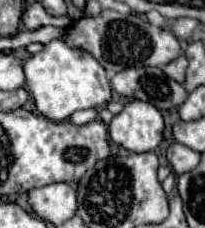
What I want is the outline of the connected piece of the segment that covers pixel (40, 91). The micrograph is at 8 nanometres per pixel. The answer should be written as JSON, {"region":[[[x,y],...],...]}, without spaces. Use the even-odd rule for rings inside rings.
{"region":[[[62,40],[48,42],[38,54],[24,62],[26,90],[32,94],[36,110],[52,122],[68,120],[76,110],[106,106],[112,98],[112,88],[106,78],[104,68],[86,52],[76,52],[68,48]]]}

